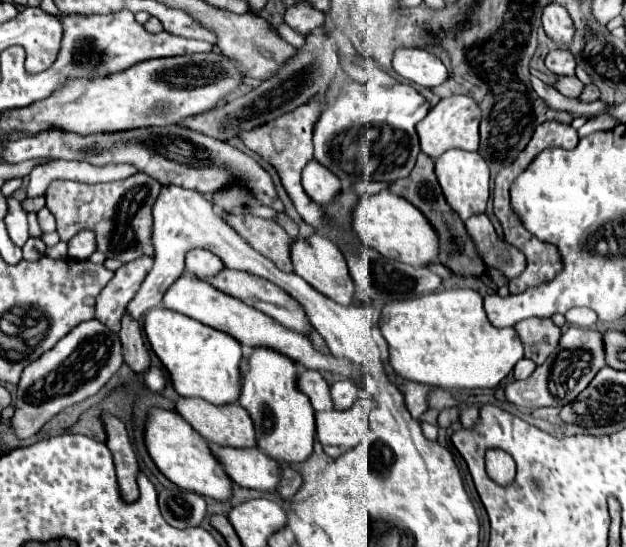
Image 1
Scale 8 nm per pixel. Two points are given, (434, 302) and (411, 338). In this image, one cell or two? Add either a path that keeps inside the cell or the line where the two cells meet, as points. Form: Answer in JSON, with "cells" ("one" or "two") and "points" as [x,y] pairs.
{"cells":"one","points":[[412,318]]}

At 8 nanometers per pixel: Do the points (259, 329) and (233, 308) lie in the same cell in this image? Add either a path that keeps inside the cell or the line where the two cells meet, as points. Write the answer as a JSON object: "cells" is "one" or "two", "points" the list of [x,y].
{"cells":"one","points":[[248,318]]}

